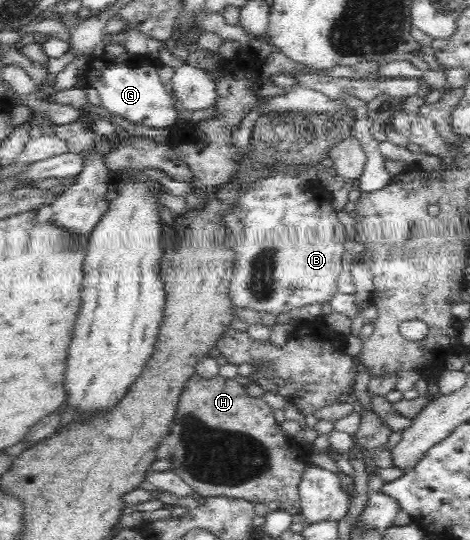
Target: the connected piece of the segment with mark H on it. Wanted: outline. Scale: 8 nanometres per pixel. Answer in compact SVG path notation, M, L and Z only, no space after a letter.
M195 374L186 382L169 434L163 437L163 444L168 446L170 452L171 470L201 497L241 498L257 504L279 501L288 514L301 514L298 484L305 471L305 464L293 458L287 437L273 415L273 409L262 398L249 397L235 380L220 375L204 380Z

